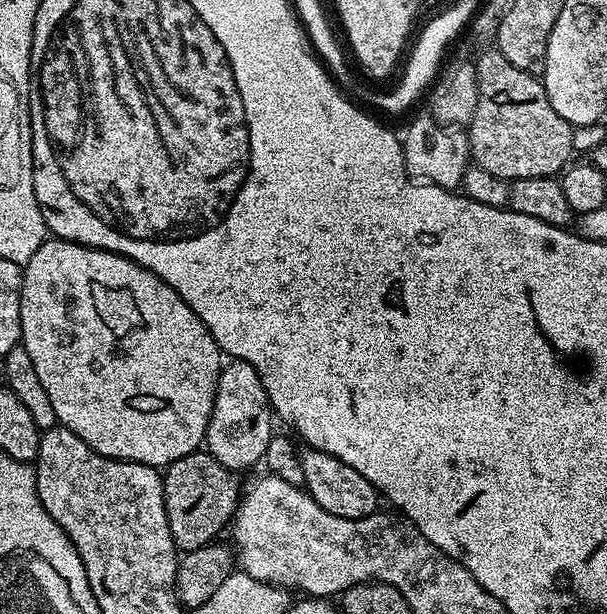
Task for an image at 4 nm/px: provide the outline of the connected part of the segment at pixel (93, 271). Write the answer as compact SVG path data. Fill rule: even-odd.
M59 238L45 239L44 245L37 250L34 258L30 258L30 262L23 265L22 271L24 281L20 299L20 344L34 361L34 371L42 381L46 394L50 394L54 414L63 427L78 434L78 438L82 438L82 442L86 442L86 446L94 449L99 456L109 456L111 460L133 460L136 464L149 464L157 470L197 451L205 443L222 367L222 353L198 314L194 314L194 310L190 310L190 306L182 302L182 298L173 288L166 286L166 282L159 280L150 270L126 259L125 256L119 256L116 252L103 252L100 248L90 248L86 244L75 244Z

